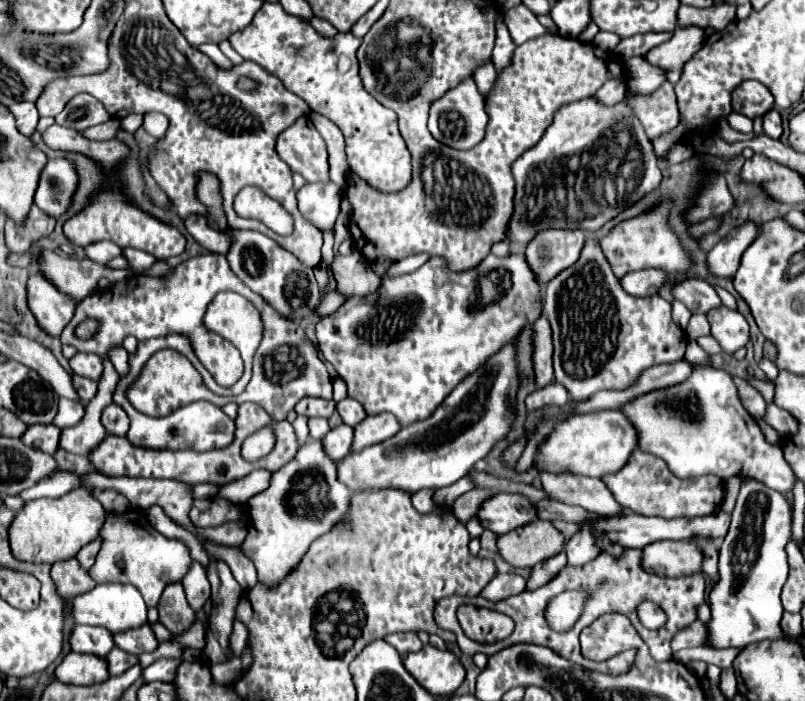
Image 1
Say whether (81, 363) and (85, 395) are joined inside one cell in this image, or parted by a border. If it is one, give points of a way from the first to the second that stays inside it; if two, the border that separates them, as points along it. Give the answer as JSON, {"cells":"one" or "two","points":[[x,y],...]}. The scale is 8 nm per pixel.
{"cells":"two","points":[[73,373],[78,374],[78,376],[85,376],[90,380],[97,381]]}

